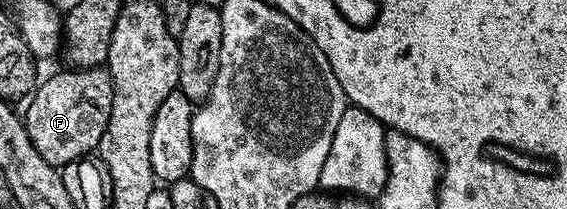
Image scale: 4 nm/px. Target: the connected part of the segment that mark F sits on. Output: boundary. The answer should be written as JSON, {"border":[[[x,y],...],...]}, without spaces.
{"border":[[[107,68],[72,69],[67,72],[56,73],[49,81],[41,80],[31,94],[28,113],[23,114],[30,143],[34,143],[38,155],[42,155],[46,163],[57,167],[79,161],[81,157],[99,150],[112,106],[112,78]]]}

